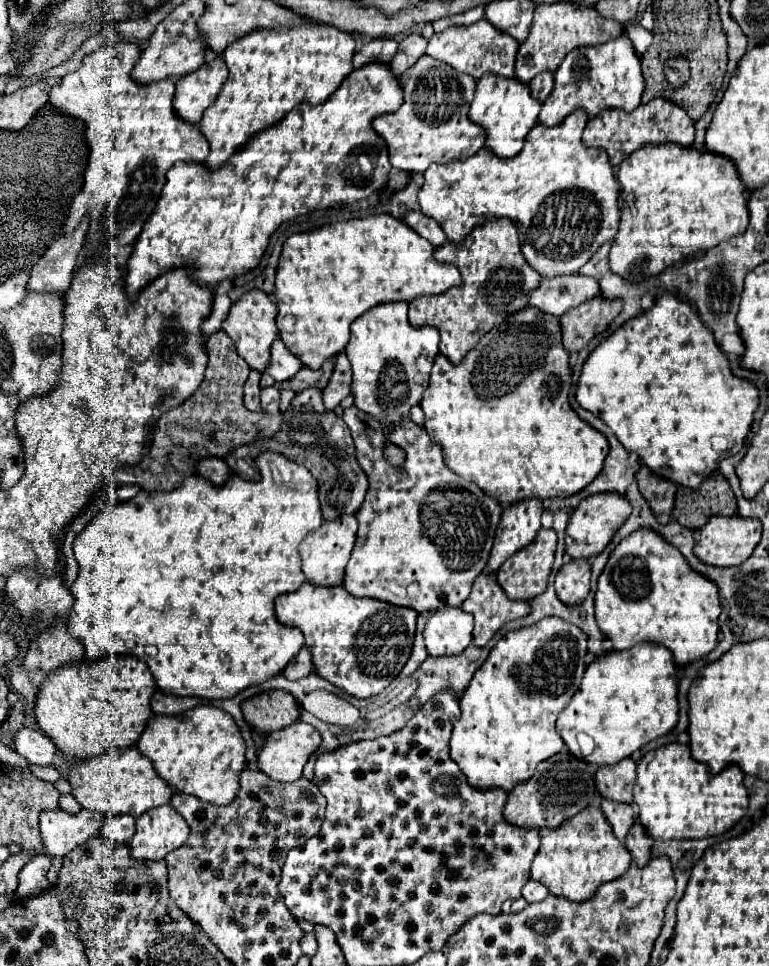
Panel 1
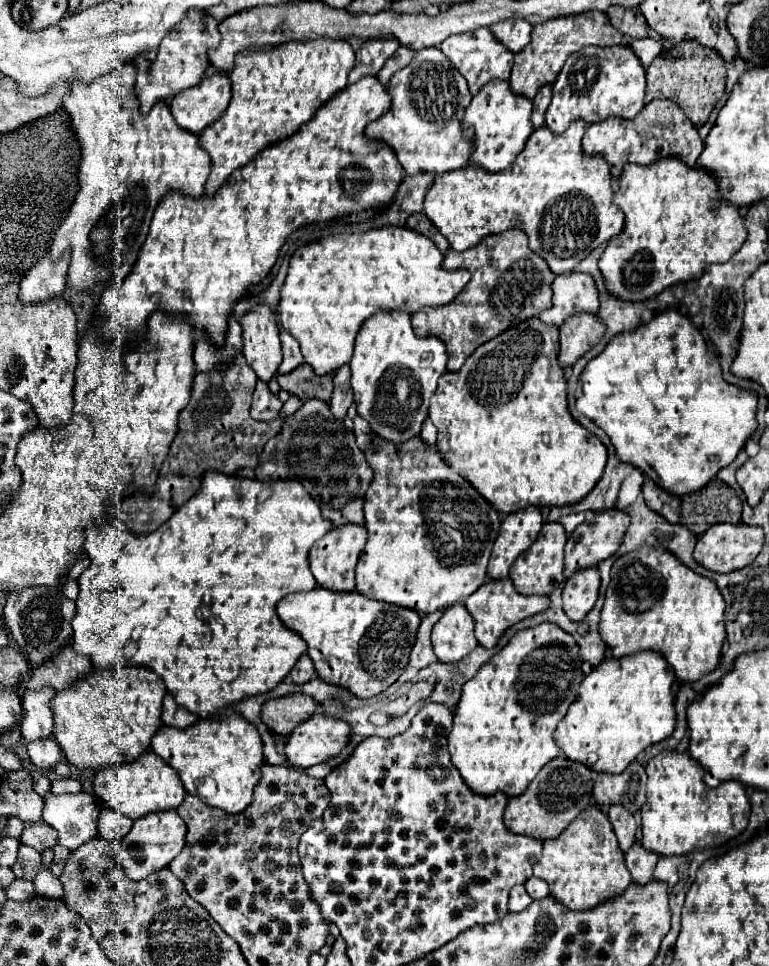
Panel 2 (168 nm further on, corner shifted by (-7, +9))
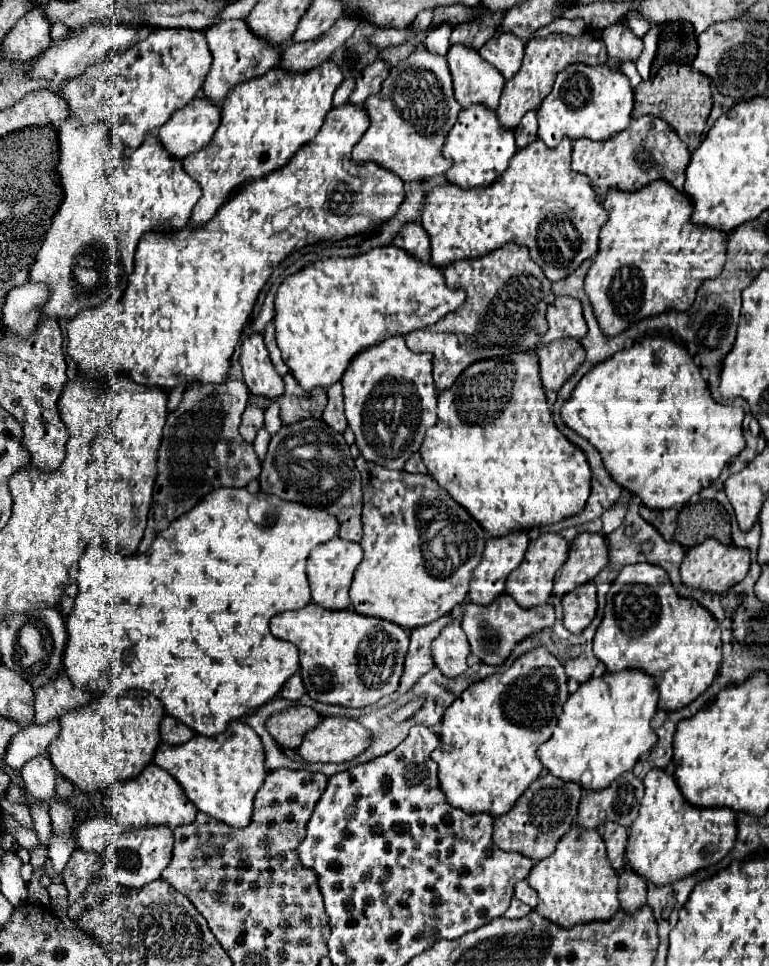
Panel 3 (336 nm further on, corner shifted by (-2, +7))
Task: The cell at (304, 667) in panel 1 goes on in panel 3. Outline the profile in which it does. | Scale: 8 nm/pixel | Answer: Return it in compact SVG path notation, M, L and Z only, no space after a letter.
M296 672L296 674L292 674L288 680L286 680L286 684L284 684L284 688L282 688L282 692L280 692L284 698L290 698L290 700L296 700L296 698L300 698L302 694L304 694L304 684L302 684L302 676Z

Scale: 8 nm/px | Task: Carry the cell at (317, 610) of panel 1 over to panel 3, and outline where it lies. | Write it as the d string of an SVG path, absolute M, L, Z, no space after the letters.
M310 602L300 610L280 612L270 620L270 630L276 638L292 642L300 652L300 674L304 680L304 688L308 696L316 702L324 704L340 704L350 708L364 708L368 704L378 702L382 696L392 694L398 688L404 654L408 650L408 630L380 618L364 616L354 610L322 610L322 606Z

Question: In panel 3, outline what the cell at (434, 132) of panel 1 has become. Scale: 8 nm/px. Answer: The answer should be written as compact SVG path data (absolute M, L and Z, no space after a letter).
M414 50L390 70L380 94L368 96L364 108L370 116L370 128L354 146L354 160L378 162L404 182L424 180L450 170L452 162L442 156L442 148L462 106L454 98L452 76L444 56Z

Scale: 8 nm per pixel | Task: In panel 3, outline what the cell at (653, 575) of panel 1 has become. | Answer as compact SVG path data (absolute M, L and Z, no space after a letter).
M628 564L620 570L616 580L610 584L606 596L606 610L600 626L594 636L594 654L600 662L606 664L608 672L618 672L626 668L640 668L648 672L660 690L658 708L678 710L690 704L696 696L700 696L718 672L718 664L722 660L722 642L720 642L720 626L716 618L704 610L704 606L692 598L684 598L674 590L666 570L648 564Z

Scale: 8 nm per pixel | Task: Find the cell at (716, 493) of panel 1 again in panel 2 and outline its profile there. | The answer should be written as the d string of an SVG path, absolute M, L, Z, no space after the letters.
M715 478L701 492L681 498L681 524L695 536L701 536L709 526L721 522L741 522L741 502L735 490L721 480Z

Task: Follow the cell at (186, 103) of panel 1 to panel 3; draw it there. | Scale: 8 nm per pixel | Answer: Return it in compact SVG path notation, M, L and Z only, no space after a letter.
M206 96L194 98L188 106L176 110L172 118L158 130L158 138L166 144L166 150L182 160L184 154L200 150L212 140L220 124L220 108Z

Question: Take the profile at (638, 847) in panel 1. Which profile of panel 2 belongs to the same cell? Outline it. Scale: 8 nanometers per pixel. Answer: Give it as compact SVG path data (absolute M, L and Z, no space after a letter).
M633 844L629 848L629 852L625 854L625 864L627 864L627 870L631 872L631 878L635 884L647 884L653 880L651 872L657 864L659 856L645 850L641 844Z

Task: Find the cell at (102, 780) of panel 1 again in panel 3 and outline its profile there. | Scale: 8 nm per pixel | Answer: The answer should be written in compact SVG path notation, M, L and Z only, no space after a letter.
M148 764L136 778L124 780L108 788L103 795L102 803L108 816L126 830L152 826L152 824L168 824L170 828L176 828L180 824L190 824L196 818L196 806L186 798L182 786L166 774L160 766Z

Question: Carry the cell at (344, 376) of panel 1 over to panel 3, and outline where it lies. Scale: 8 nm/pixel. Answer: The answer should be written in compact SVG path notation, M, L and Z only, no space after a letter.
M336 382L328 388L328 404L322 414L324 422L332 426L336 432L342 432L346 428L346 416L344 416L344 396L342 396L342 384Z

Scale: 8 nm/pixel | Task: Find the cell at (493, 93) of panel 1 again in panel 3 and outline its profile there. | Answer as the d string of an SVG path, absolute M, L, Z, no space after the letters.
M474 104L466 110L460 110L460 116L454 128L448 132L448 138L444 144L444 158L450 158L454 164L446 172L446 178L460 188L488 186L508 168L514 152L516 152L514 130L506 130L498 122L496 110Z

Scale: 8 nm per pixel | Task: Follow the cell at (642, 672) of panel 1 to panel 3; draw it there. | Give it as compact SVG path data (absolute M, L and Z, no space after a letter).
M638 668L590 678L566 700L552 738L538 748L538 758L564 782L576 782L587 790L605 789L614 778L632 770L640 756L648 754L658 742L650 726L658 700L660 692L652 676Z

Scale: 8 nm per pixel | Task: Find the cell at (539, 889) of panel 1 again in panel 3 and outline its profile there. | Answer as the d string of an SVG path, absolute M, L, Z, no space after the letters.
M522 880L522 882L518 882L516 886L514 886L514 896L520 900L520 902L524 902L524 904L528 904L530 908L536 908L536 890L534 888L530 888L530 884L526 882L526 880Z

